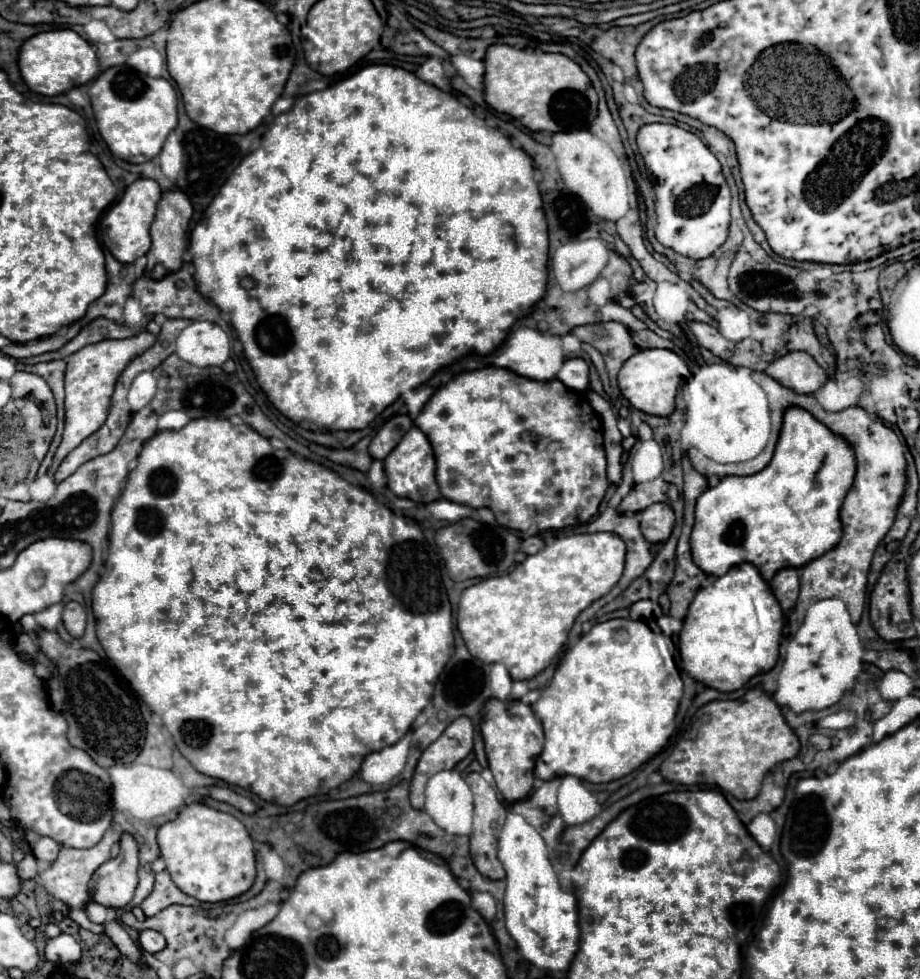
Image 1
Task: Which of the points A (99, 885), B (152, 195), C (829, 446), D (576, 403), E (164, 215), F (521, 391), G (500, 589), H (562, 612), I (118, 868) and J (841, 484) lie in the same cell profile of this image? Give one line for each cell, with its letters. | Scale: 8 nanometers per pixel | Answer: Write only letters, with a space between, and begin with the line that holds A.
A I
B
C J
D F
E
G H

